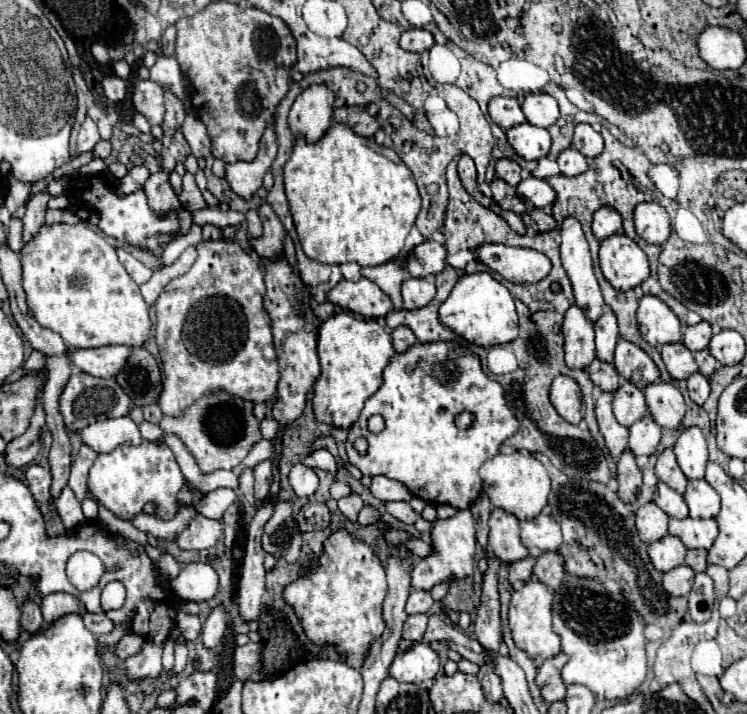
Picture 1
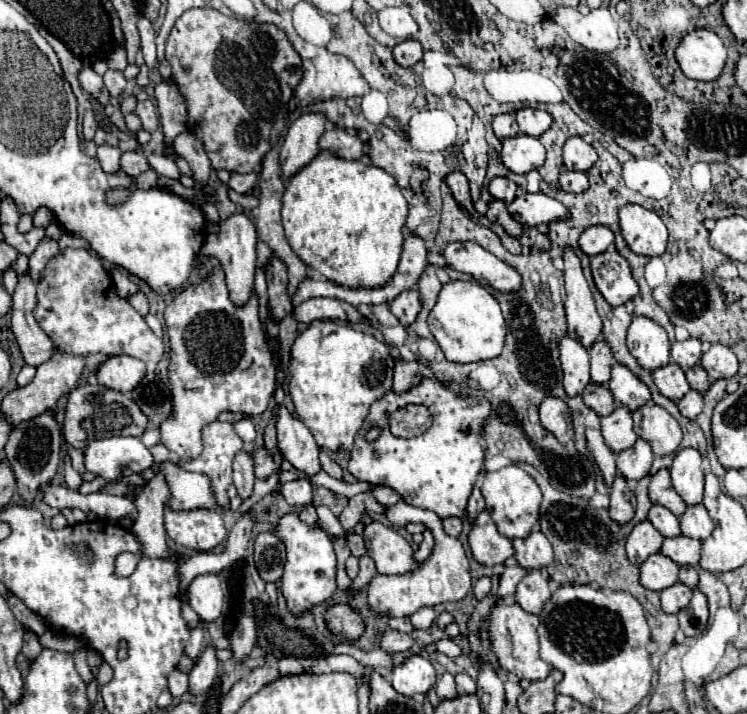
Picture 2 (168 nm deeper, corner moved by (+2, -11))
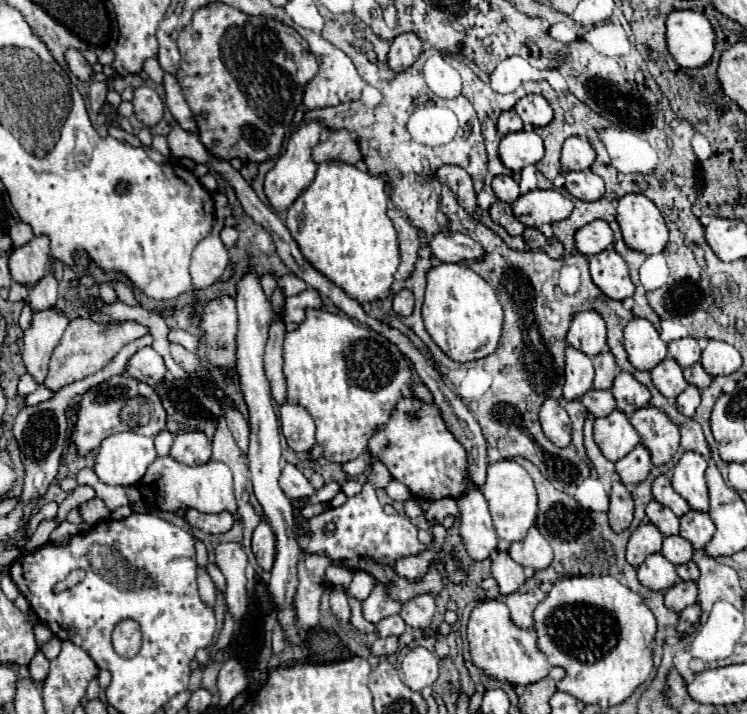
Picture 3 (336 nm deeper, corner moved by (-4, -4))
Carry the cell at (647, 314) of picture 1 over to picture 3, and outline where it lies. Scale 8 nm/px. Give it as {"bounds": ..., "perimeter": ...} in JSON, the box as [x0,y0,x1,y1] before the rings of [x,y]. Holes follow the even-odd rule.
{"bounds":[623,318,667,370],"perimeter":[[[633,318],[623,330],[623,338],[627,358],[637,370],[651,370],[667,356],[667,344],[649,320]]]}

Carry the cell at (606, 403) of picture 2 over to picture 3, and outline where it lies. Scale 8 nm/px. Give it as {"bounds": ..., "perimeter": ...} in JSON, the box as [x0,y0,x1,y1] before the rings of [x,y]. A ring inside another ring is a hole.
{"bounds":[581,390,615,418],"perimeter":[[[589,390],[583,398],[581,404],[587,408],[589,414],[593,414],[595,418],[603,418],[609,416],[615,410],[615,398],[611,394],[611,390]]]}

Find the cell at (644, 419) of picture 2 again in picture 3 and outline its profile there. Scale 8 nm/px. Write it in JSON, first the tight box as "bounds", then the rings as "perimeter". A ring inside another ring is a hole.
{"bounds":[631,406,679,464],"perimeter":[[[647,406],[631,414],[631,424],[637,430],[641,444],[651,454],[651,464],[667,464],[679,448],[679,428],[667,418],[665,412]]]}

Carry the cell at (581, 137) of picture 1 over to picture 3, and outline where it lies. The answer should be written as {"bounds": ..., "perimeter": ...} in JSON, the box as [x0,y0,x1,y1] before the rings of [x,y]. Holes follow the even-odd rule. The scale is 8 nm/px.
{"bounds":[561,136,595,172],"perimeter":[[[571,136],[571,138],[565,140],[563,154],[561,154],[561,168],[563,168],[563,172],[589,170],[593,162],[595,162],[595,150],[587,142],[587,138]]]}

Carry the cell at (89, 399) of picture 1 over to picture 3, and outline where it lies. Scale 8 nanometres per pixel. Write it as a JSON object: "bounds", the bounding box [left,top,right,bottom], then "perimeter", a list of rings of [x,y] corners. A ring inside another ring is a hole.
{"bounds":[71,374,167,456],"perimeter":[[[131,374],[113,376],[111,380],[91,388],[81,396],[79,420],[73,426],[71,440],[77,446],[77,452],[85,456],[97,450],[99,444],[115,432],[139,432],[145,436],[157,436],[161,430],[165,430],[165,420],[167,412],[153,386],[133,378]]]}

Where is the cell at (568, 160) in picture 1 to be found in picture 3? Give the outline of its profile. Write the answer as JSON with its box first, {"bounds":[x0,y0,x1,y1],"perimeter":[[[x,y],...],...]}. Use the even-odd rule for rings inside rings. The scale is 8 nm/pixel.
{"bounds":[565,170,605,202],"perimeter":[[[591,170],[567,172],[565,174],[565,188],[571,196],[575,196],[583,202],[595,202],[595,200],[603,198],[603,194],[605,194],[603,180],[597,174],[593,174]]]}

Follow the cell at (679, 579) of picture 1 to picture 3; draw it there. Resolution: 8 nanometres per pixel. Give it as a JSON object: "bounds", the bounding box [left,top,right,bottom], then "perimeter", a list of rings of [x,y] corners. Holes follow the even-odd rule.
{"bounds":[665,582,697,612],"perimeter":[[[677,582],[665,592],[665,606],[673,612],[681,612],[683,608],[697,602],[697,584],[695,582]]]}

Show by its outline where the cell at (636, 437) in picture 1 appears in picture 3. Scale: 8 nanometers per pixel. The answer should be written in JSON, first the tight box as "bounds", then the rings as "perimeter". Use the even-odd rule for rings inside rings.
{"bounds":[615,444,651,484],"perimeter":[[[639,444],[633,452],[629,452],[625,458],[615,462],[615,472],[619,474],[623,484],[639,484],[647,478],[651,470],[651,458],[647,448]]]}

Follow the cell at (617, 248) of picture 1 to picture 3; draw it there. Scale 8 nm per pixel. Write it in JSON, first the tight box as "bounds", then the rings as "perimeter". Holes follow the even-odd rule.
{"bounds":[589,250,635,300],"perimeter":[[[603,250],[591,256],[589,274],[595,286],[613,300],[623,300],[635,292],[635,286],[629,278],[629,268],[615,250]]]}

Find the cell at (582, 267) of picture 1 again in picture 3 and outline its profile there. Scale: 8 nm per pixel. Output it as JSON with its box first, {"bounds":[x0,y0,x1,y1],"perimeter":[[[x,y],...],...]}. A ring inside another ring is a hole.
{"bounds":[567,310,607,358],"perimeter":[[[583,310],[573,318],[571,328],[567,332],[569,346],[573,346],[573,348],[581,350],[583,354],[587,354],[589,358],[593,358],[603,352],[603,348],[607,346],[605,340],[607,340],[605,324],[597,312]]]}

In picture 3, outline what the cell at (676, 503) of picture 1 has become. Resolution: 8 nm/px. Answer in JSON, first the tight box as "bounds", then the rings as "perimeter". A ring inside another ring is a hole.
{"bounds":[647,500,679,536],"perimeter":[[[651,500],[647,504],[647,518],[651,524],[655,524],[659,528],[659,532],[663,536],[673,536],[679,532],[679,518],[669,508],[661,506],[655,500]]]}

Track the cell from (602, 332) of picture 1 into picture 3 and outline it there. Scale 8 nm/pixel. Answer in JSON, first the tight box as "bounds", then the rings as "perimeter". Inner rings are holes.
{"bounds":[593,352,617,390],"perimeter":[[[601,352],[599,356],[593,358],[593,364],[595,364],[593,388],[595,390],[609,390],[613,386],[613,378],[617,372],[615,358],[611,356],[611,352]]]}

